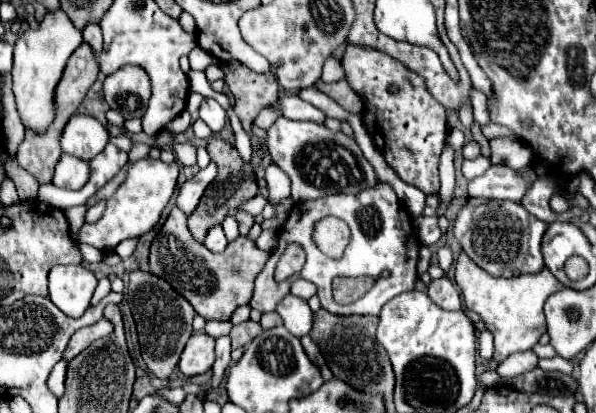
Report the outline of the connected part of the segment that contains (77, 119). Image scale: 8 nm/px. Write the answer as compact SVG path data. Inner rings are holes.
M73 114L63 128L61 148L65 154L77 156L81 160L91 160L103 152L109 140L105 126L87 114Z

